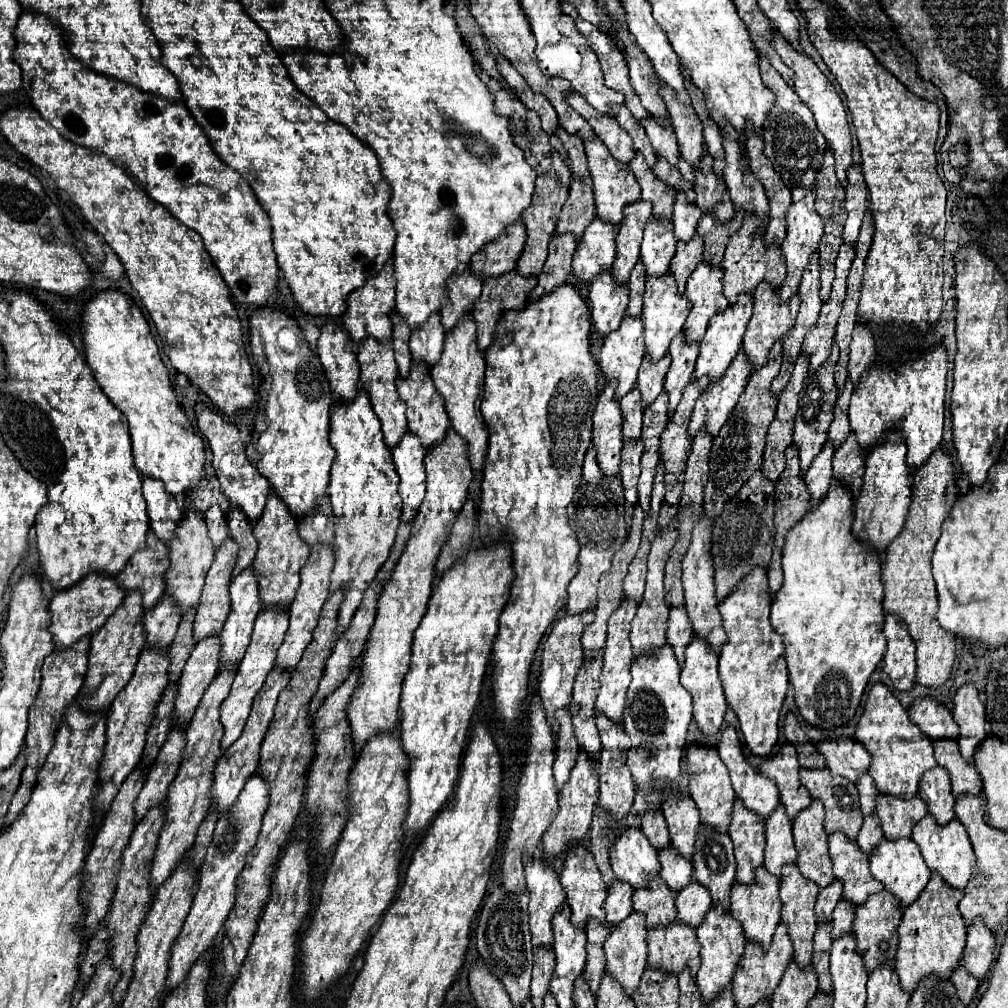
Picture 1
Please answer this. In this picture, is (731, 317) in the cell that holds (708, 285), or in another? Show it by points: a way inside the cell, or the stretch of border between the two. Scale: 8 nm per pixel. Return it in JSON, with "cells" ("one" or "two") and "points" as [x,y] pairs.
{"cells":"two","points":[[699,341],[705,336],[712,316],[724,312],[730,305]]}

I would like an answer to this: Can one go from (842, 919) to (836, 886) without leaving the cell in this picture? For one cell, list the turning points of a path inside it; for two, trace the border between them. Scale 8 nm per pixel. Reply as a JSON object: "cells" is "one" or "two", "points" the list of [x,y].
{"cells":"two","points":[[831,921],[834,913],[834,908],[836,908],[838,902],[841,900],[842,897]]}

